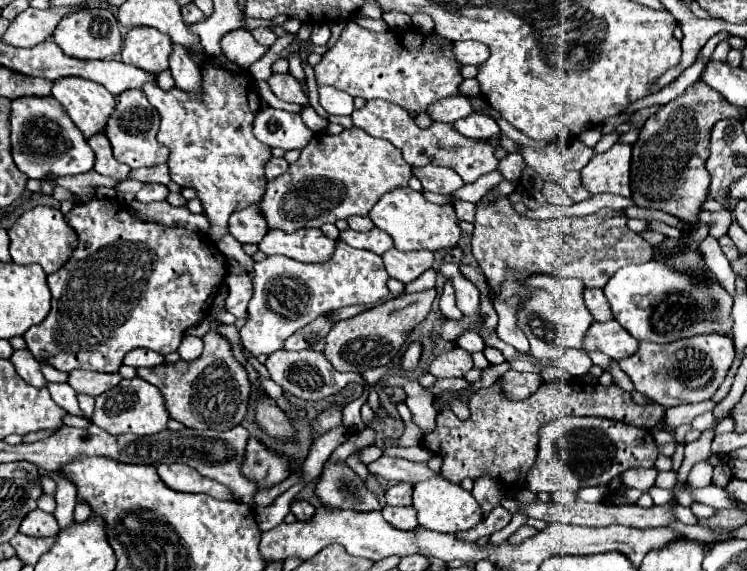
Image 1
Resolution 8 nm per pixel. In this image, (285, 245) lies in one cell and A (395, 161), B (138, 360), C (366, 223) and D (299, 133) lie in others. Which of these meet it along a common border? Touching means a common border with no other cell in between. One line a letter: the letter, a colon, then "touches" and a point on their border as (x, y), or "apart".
A: touches (294, 230)
B: apart
C: apart
D: apart

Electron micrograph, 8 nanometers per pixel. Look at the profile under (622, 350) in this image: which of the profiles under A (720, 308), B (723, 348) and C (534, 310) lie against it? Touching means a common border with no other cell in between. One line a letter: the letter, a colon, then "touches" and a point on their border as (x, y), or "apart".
A: touches (626, 330)
B: touches (631, 355)
C: touches (593, 350)

